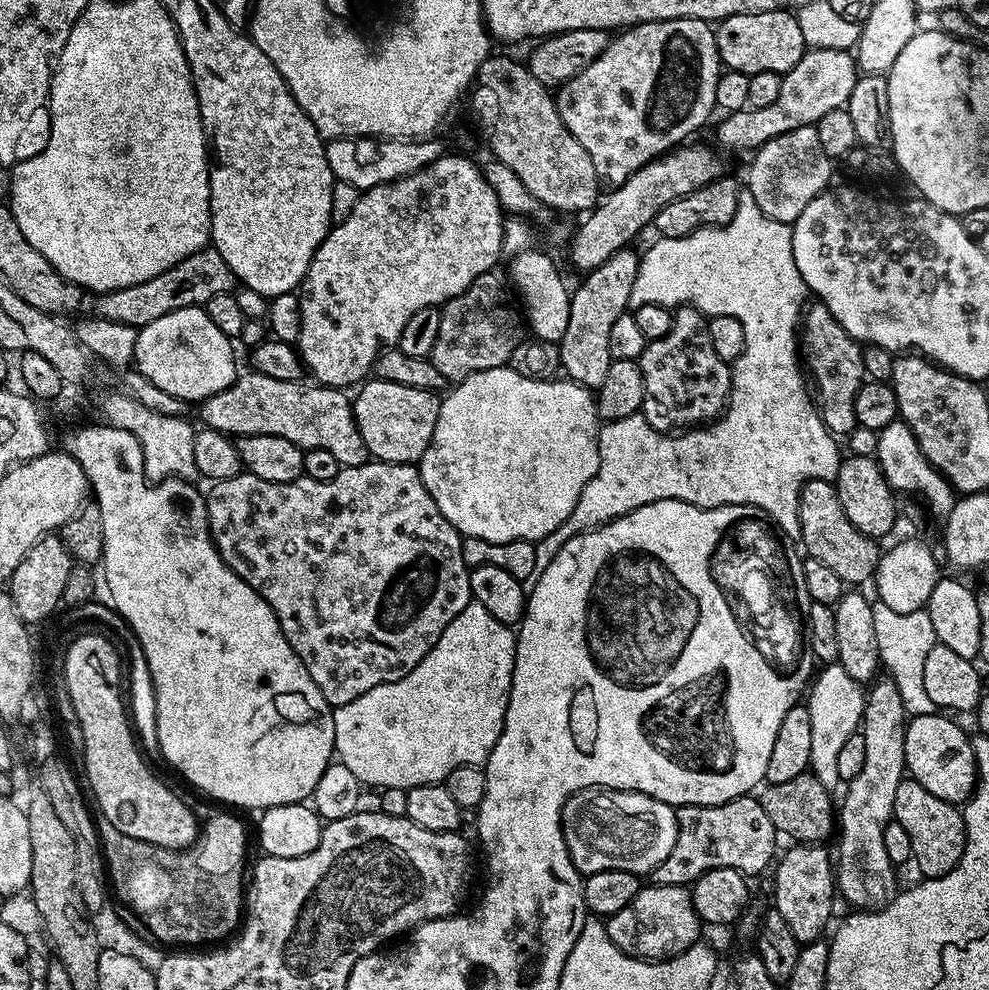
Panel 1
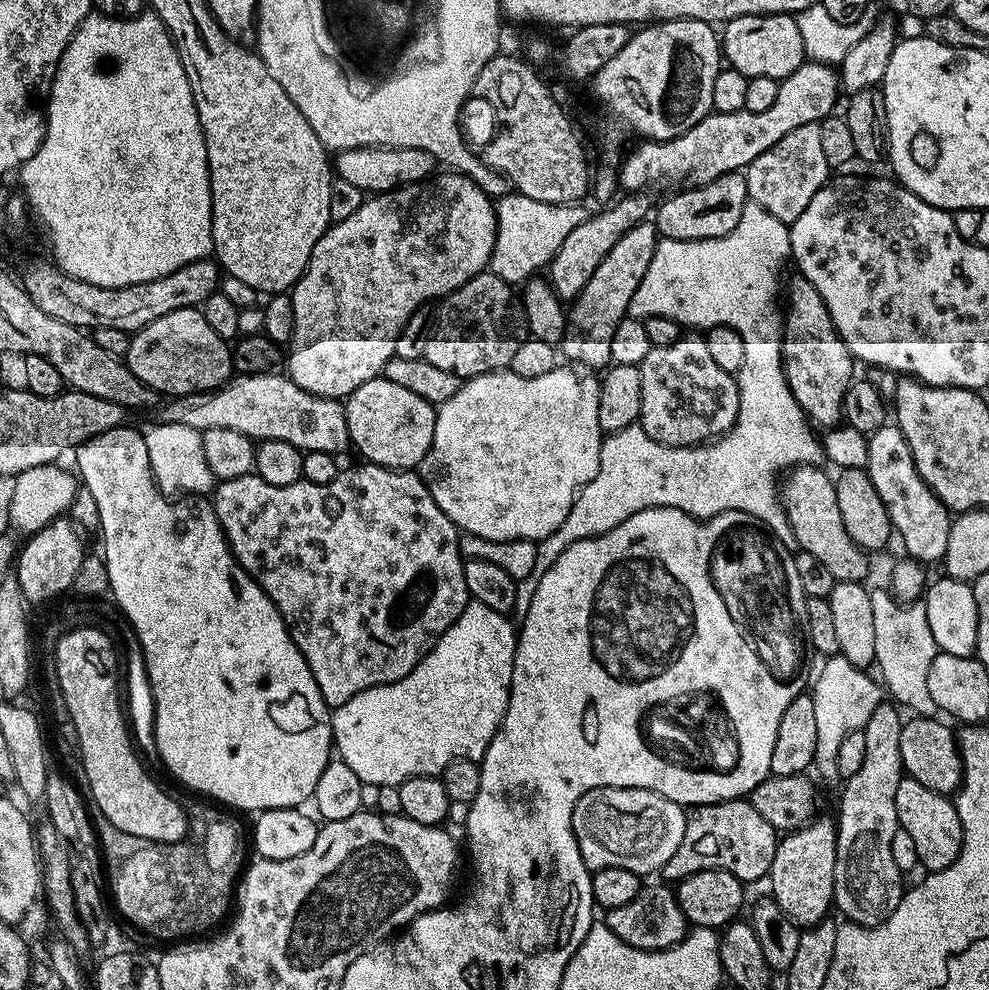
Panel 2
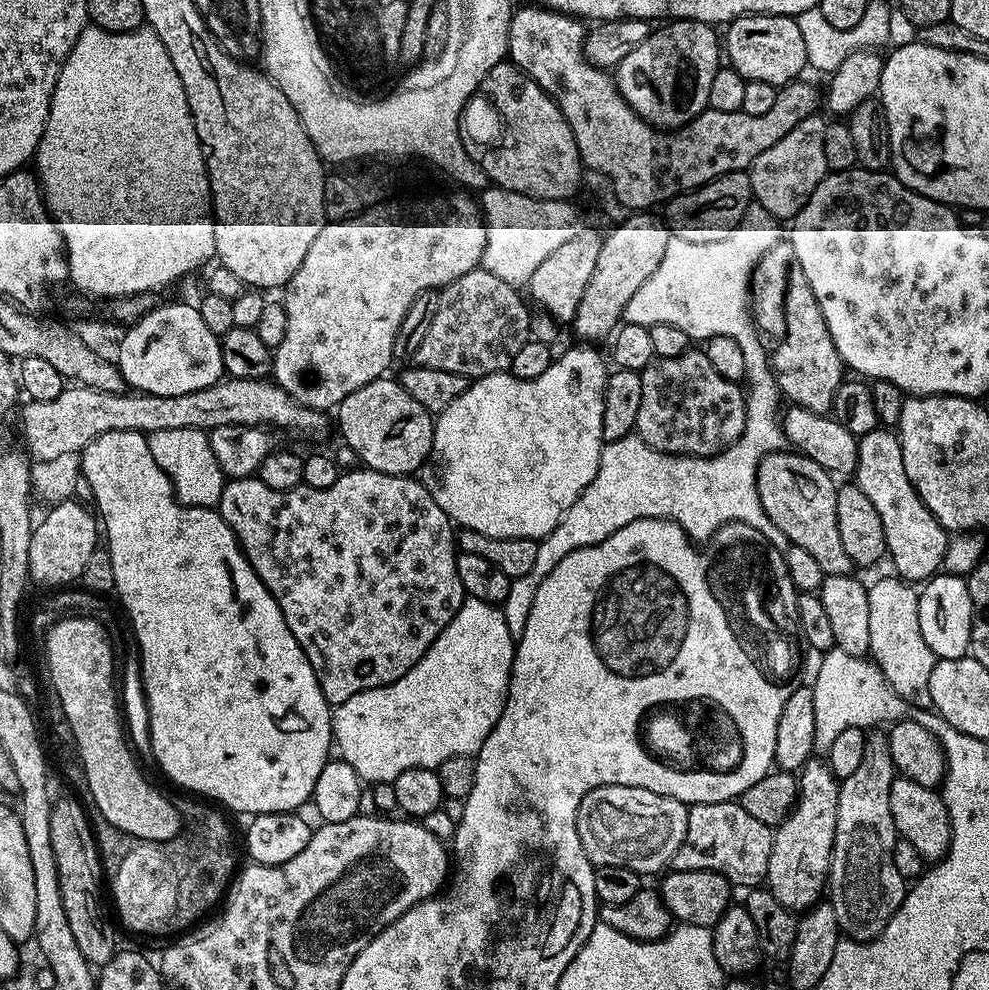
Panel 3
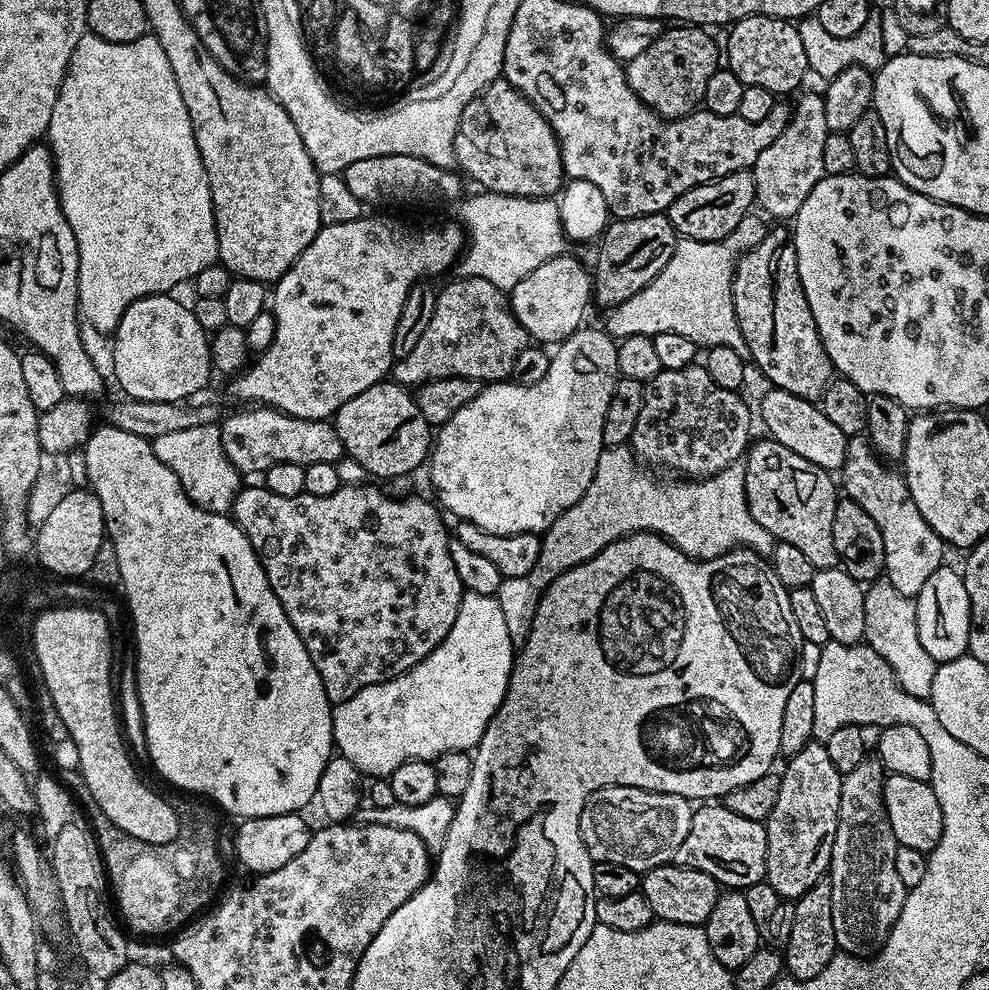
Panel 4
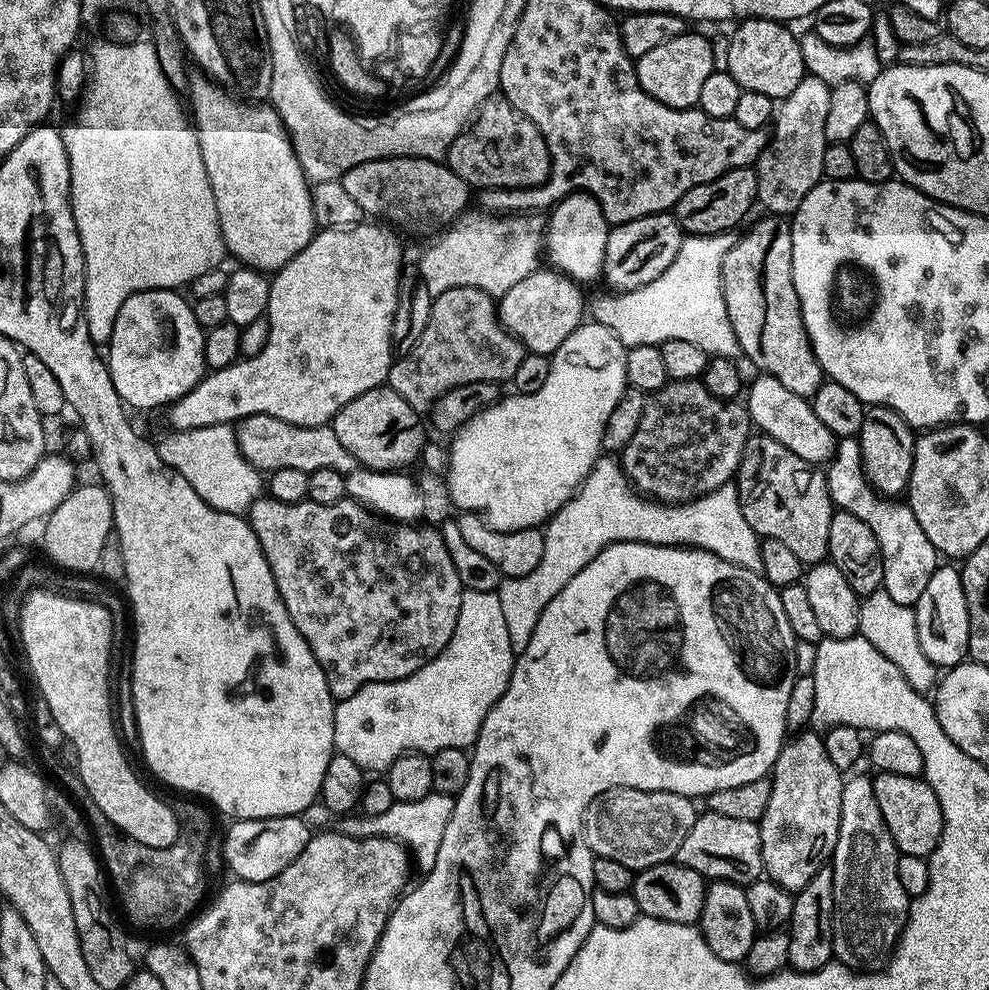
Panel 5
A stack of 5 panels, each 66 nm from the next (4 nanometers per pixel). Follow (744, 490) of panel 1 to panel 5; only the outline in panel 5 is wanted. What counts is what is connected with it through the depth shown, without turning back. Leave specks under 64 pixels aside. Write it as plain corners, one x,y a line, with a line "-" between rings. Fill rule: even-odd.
735,231
719,232
713,236
690,236
685,235
682,246
678,250
678,255
674,257
674,262
670,262
670,266
666,266
666,270
662,270
662,274
658,274
658,278
654,278
654,282
646,282
646,286
642,286
638,290
630,290
629,292
621,292
619,294
607,294
590,304
590,316
593,321
602,326
606,326
616,335
618,342
622,342
624,347
629,349
634,346
642,346
643,344
662,345
667,340
674,338
683,338
686,342
691,342
693,346
698,346
702,350
706,350
709,358
714,356
730,356
733,358
741,355
740,343
736,341
734,334
734,326
730,326
730,318
726,314
726,298
722,294
722,258
724,253
730,250
730,246
735,244
737,233
-
608,454
601,455
594,462
575,496
566,502
566,506
562,506
562,510
552,515
543,533
542,562
538,562
530,574
501,579
498,589
502,618
506,618
510,646
516,654
526,650
542,610
550,606
558,590
562,590
562,586
566,586
566,582
570,582
578,570
590,566
590,562
594,562
594,558
598,558
598,554
612,544
642,542
665,544
671,548
699,548
751,572
762,573
761,537
756,535
750,522
746,522
742,515
735,483
718,486
718,490
684,504
662,504
658,500
642,498
628,483
619,459

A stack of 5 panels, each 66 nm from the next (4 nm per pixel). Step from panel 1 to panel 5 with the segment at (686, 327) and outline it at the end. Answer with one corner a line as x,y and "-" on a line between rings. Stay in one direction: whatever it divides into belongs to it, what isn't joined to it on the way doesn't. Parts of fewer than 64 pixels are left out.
673,380
645,399
638,431
619,453
620,467
641,497
684,504
735,477
753,428
743,403
714,398
700,380

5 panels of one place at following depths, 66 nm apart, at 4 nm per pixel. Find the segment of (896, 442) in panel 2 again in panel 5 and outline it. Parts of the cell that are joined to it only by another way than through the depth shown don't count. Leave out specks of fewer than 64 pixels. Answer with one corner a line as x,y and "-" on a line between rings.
842,436
837,439
836,450
826,464
826,475
833,505
839,511
862,518
862,522
866,522
866,526
874,530
874,538
878,538
884,567
882,591
890,594
894,602
902,602
902,606
914,606
918,598
922,598
922,590
926,590
926,585
930,583
930,574
934,574
938,566
934,542
926,538
918,518
914,518
914,510
910,510
906,502
880,495
872,487
864,473
862,446
856,436

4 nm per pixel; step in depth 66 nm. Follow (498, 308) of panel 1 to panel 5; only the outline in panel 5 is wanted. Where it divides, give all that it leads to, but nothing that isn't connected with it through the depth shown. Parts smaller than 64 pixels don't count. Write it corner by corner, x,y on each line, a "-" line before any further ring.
454,286
444,294
435,296
430,318
426,318
426,330
422,330
418,342
414,342
414,347
405,356
393,359
386,384
402,394
413,410
424,414
439,396
454,390
454,386
466,386
470,382
494,384
511,381
514,370
518,370
525,354
524,343
500,325
498,304
490,294
474,286

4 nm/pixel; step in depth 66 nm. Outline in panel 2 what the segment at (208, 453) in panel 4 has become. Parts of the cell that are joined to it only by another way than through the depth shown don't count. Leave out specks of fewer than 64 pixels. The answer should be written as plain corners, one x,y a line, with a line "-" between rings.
159,422
143,425
142,431
146,442
146,455
150,458
152,478
161,492
165,494
181,492
184,495
181,497
196,498
201,494
211,493
215,489
218,481
214,474
210,474
206,454
202,454
201,432
190,426

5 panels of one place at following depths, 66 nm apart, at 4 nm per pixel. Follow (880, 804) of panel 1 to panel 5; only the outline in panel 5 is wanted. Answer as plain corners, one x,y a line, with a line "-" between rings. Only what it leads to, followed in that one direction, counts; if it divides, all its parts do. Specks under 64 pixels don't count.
852,774
845,779
844,789
842,790
842,814
840,815
840,825
838,826
838,842
836,849
832,852
830,867
834,874
834,914
832,915
832,954
839,963
846,965
848,968
857,970
876,970
881,967
891,957
896,943
900,940
900,936
904,933
904,924
908,921
908,906
910,897
906,894
906,890
902,890
902,882
898,882
898,862
901,853
896,851
896,843
890,834
890,830
886,826
886,822
882,818
882,810
878,810
878,798
874,798
874,786
872,785
873,777
856,776

